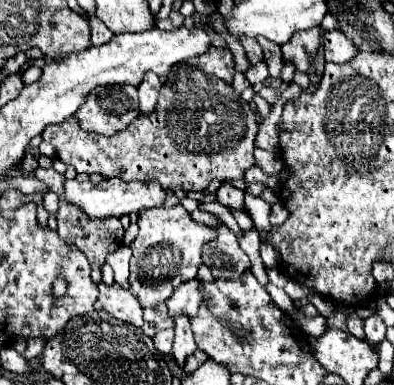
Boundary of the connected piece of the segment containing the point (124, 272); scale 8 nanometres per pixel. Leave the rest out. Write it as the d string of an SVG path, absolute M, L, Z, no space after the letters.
M120 247L116 253L108 255L108 265L114 269L116 283L124 289L128 289L128 277L130 277L130 259L132 251L130 247Z

